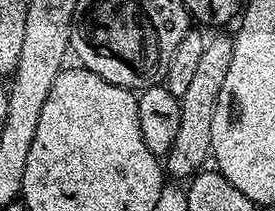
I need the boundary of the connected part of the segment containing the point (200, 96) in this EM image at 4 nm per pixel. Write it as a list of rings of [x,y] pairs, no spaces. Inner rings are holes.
[[[209,36],[205,40],[192,82],[187,87],[186,95],[180,97],[182,120],[178,127],[178,135],[174,139],[174,147],[166,158],[166,169],[171,176],[173,173],[176,177],[184,177],[183,179],[191,178],[203,166],[200,164],[206,159],[209,160],[212,151],[210,127],[214,124],[214,107],[218,103],[222,83],[226,83],[226,71],[230,71],[230,59],[234,59],[231,36]]]

